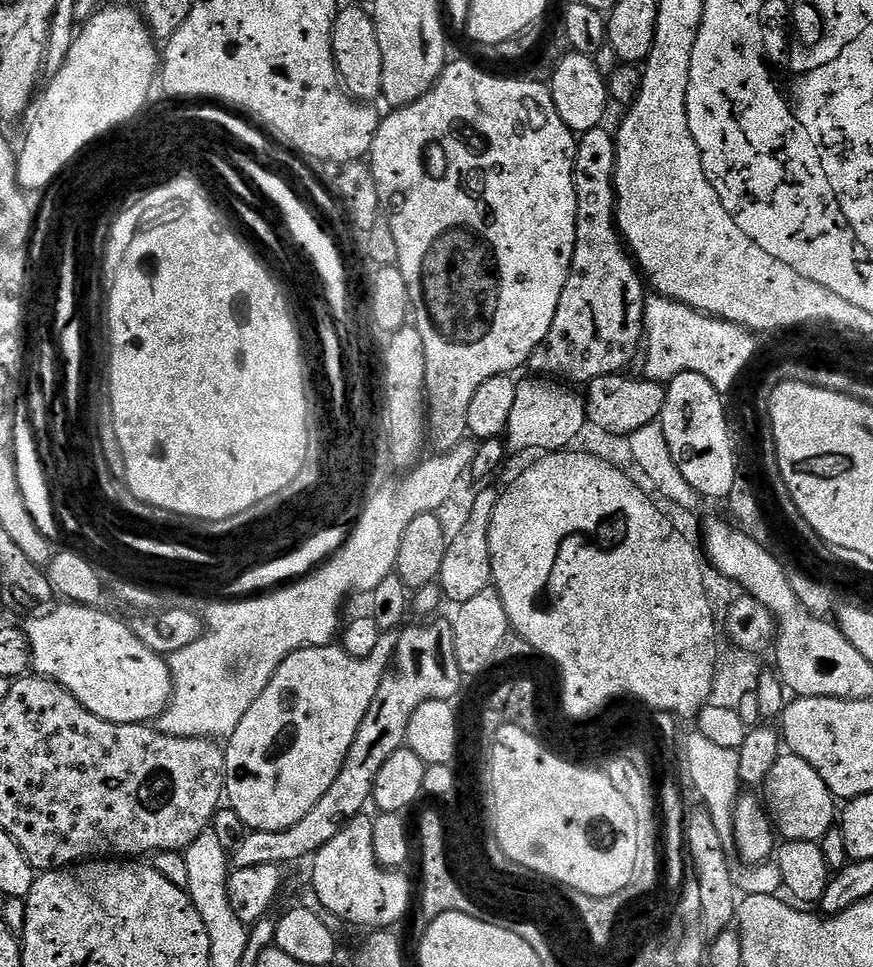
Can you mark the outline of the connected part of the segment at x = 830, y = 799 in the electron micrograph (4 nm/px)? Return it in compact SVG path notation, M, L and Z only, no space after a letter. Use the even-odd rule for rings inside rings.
M781 753L762 785L762 798L773 827L785 841L820 841L838 816L836 798L821 775L805 759Z

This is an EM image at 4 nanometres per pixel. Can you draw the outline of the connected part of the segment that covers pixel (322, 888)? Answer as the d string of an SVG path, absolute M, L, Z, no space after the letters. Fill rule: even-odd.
M361 814L355 816L353 820L349 820L342 830L338 830L338 835L331 842L326 842L326 846L322 846L322 850L314 853L310 860L310 865L312 864L312 882L310 882L310 888L318 894L319 901L326 906L327 910L330 910L331 913L336 914L338 918L344 920L345 925L352 927L353 924L356 928L364 928L363 930L388 930L396 926L392 924L398 923L407 914L408 907L414 904L414 896L412 900L412 884L403 876L405 874L403 871L383 868L380 865L378 858L374 854L374 826L372 825L372 820L366 817L367 815Z

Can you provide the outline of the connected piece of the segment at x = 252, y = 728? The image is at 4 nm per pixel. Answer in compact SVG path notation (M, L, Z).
M381 635L378 646L370 658L354 658L339 643L333 642L317 648L303 648L290 654L280 663L274 678L258 694L254 706L246 710L246 718L238 722L238 730L227 737L224 748L224 791L227 803L242 818L248 830L286 830L294 822L302 822L322 794L334 786L334 778L354 746L354 734L378 694L378 686L384 681L396 654L397 637Z

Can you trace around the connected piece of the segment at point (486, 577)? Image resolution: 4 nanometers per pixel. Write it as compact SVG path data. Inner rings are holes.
M479 489L475 496L473 513L469 521L462 528L461 533L450 538L446 555L442 560L442 570L439 571L440 579L438 585L443 599L454 606L462 602L468 602L482 590L491 587L492 563L490 562L489 550L489 526L493 520L494 508L499 500L497 489Z

